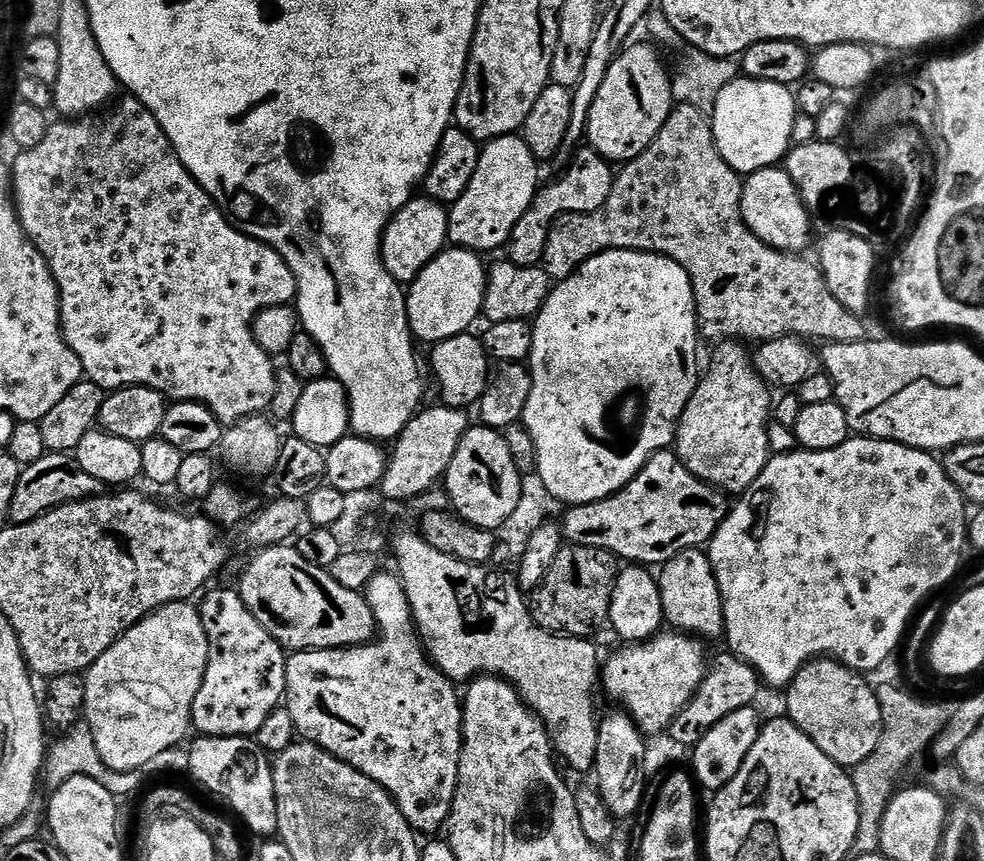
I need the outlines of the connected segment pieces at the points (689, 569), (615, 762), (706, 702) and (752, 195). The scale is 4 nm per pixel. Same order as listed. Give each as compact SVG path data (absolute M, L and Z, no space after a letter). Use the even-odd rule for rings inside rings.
M691 548L678 554L659 569L658 583L662 594L664 619L673 629L705 641L721 639L724 636L724 607L707 551Z
M623 710L612 712L598 724L598 754L594 777L606 808L615 819L633 818L644 804L644 778L649 741L631 716Z
M724 650L716 661L711 661L710 667L704 673L704 681L696 692L696 697L674 718L670 735L676 742L682 742L690 750L696 747L703 733L712 728L726 714L734 714L734 710L751 708L757 702L762 689L762 681L758 673L745 660Z
M780 166L763 168L757 172L747 173L746 179L743 181L743 186L740 209L742 210L742 218L749 230L763 244L768 245L770 248L777 248L779 252L790 252L793 254L807 253L808 239L812 236L813 217L810 215L808 207L802 202L802 198L798 194L798 190L794 186L790 174Z

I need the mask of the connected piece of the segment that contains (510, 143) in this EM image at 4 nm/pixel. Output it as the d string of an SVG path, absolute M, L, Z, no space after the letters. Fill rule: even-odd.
M513 134L497 140L487 141L481 147L478 170L466 186L466 194L451 205L448 217L448 244L458 248L469 248L472 252L489 254L495 248L507 245L518 218L526 214L538 189L541 187L541 165L536 155L526 146L523 135Z

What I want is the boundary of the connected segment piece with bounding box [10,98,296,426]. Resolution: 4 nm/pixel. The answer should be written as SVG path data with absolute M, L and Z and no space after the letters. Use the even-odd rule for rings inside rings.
M135 98L127 99L128 100L122 101L117 108L109 107L107 111L103 113L105 116L102 117L101 120L92 120L96 118L64 118L59 121L61 124L53 123L51 127L49 127L46 138L42 138L42 142L38 146L23 149L23 151L19 153L20 157L17 158L16 165L13 163L10 168L14 203L20 223L24 225L24 231L27 232L28 237L32 239L32 243L36 245L36 249L46 258L46 262L52 271L52 277L56 279L56 285L60 291L60 327L64 330L64 340L70 346L70 350L74 350L74 354L78 354L78 358L84 367L85 377L91 380L92 383L97 384L99 388L105 390L115 390L118 388L153 388L172 402L177 400L197 400L199 404L206 405L206 407L218 417L220 423L225 426L237 424L239 420L245 420L248 416L258 416L267 413L275 394L278 368L274 363L273 357L268 356L266 350L262 350L262 346L258 346L258 342L254 342L252 323L258 312L266 310L270 306L282 306L283 304L292 304L293 301L295 301L296 279L294 278L294 274L290 270L290 266L286 266L286 262L274 249L270 246L266 246L262 242L258 242L254 238L250 238L224 215L223 210L212 201L210 194L206 194L206 190L202 190L200 183L192 177L190 170L186 170L186 166L182 166L182 162L178 158L174 146L166 138L162 126L158 126L158 118L154 118L152 111L140 100Z

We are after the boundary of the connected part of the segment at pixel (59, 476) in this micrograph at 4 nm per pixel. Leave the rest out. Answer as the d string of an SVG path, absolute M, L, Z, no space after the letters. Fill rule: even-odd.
M49 452L47 456L38 458L38 462L27 465L18 478L18 486L14 490L12 505L8 511L8 519L12 524L34 522L42 514L59 504L73 504L79 500L89 500L92 496L103 496L106 485L98 482L98 478L86 474L82 466L78 466L75 455L63 452Z

